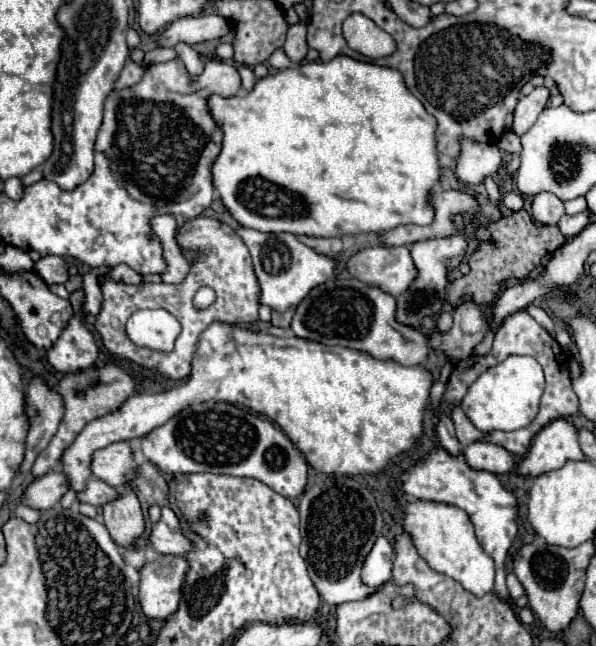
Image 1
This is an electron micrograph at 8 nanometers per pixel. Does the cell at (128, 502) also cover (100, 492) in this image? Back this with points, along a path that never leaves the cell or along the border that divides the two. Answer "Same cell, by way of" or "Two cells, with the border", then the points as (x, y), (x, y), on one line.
Two cells, with the border (100, 509), (103, 504), (106, 504), (108, 501), (113, 501), (119, 495), (120, 489)

